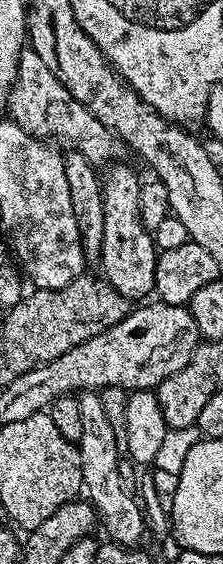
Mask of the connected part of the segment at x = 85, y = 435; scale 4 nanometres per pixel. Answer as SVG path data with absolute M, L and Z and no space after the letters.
M85 390L78 395L78 399L81 408L81 436L77 445L81 456L81 476L86 497L95 507L101 521L101 530L103 526L110 541L117 542L121 546L138 547L142 543L139 541L148 533L144 507L140 499L122 483L121 474L118 472L121 457L113 436L113 424L109 424L105 404L101 404L101 393Z

